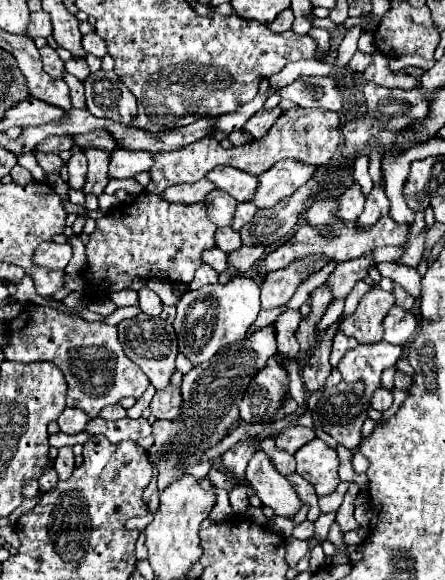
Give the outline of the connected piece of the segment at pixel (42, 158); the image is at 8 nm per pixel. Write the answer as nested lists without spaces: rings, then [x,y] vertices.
[[[37,152],[37,162],[41,164],[41,168],[51,174],[51,172],[61,172],[65,162],[59,158],[59,154],[43,154],[43,152]]]

